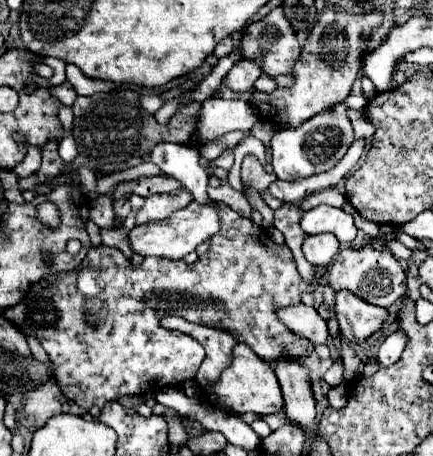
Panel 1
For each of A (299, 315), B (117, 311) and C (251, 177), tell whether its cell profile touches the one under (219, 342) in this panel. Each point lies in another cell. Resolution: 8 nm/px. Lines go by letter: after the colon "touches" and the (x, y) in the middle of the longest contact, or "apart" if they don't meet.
A: apart
B: touches (193, 337)
C: apart

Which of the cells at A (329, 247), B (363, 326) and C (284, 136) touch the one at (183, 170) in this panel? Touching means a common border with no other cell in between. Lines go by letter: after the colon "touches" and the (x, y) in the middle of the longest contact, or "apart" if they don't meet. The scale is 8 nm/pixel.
A: apart
B: apart
C: apart

